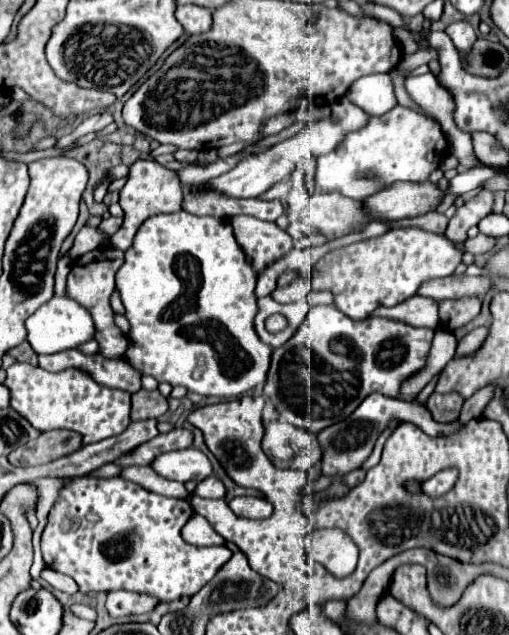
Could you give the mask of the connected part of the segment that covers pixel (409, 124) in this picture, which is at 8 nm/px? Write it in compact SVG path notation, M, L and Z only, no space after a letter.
M393 107L381 117L369 119L367 127L349 133L329 155L319 157L317 185L323 191L339 191L351 199L367 199L397 181L427 181L447 157L449 143L433 119L407 107Z

